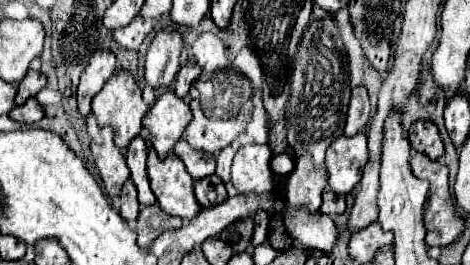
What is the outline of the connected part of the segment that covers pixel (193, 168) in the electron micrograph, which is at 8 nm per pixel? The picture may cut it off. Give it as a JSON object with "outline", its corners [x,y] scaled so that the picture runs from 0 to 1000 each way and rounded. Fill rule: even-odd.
{"outline":[[[383,517],[374,532],[370,585],[391,608],[396,645],[409,660],[409,675],[434,675],[455,653],[455,630],[460,630],[455,592],[447,577],[430,577],[430,570],[409,562],[391,517]]]}

